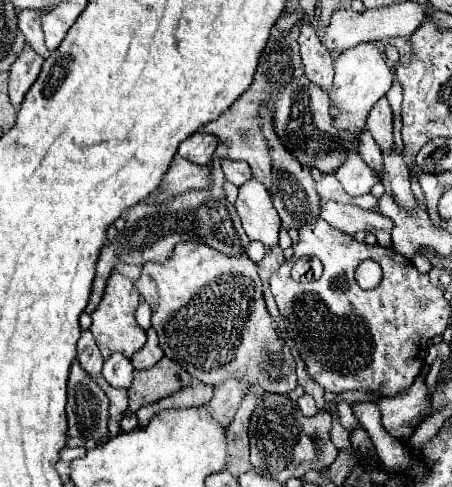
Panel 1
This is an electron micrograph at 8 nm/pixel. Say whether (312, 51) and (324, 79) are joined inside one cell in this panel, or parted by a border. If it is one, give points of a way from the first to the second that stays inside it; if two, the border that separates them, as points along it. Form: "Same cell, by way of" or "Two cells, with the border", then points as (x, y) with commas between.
Same cell, by way of (324, 76)

